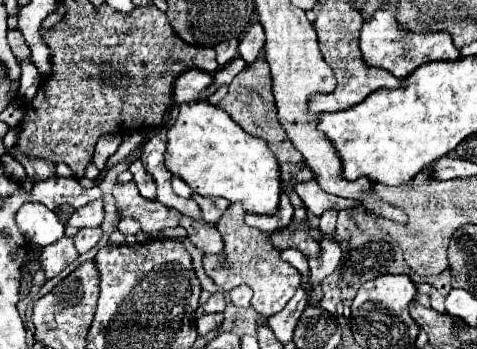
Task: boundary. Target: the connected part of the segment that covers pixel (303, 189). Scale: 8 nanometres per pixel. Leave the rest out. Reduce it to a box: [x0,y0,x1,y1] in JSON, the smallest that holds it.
[294,179,358,217]

